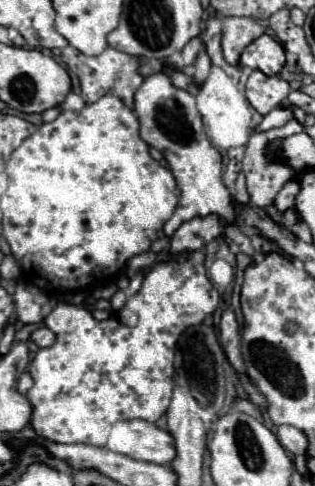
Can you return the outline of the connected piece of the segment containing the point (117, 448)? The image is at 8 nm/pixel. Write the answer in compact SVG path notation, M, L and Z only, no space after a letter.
M143 419L115 423L105 447L113 453L157 465L169 465L175 457L173 437Z

